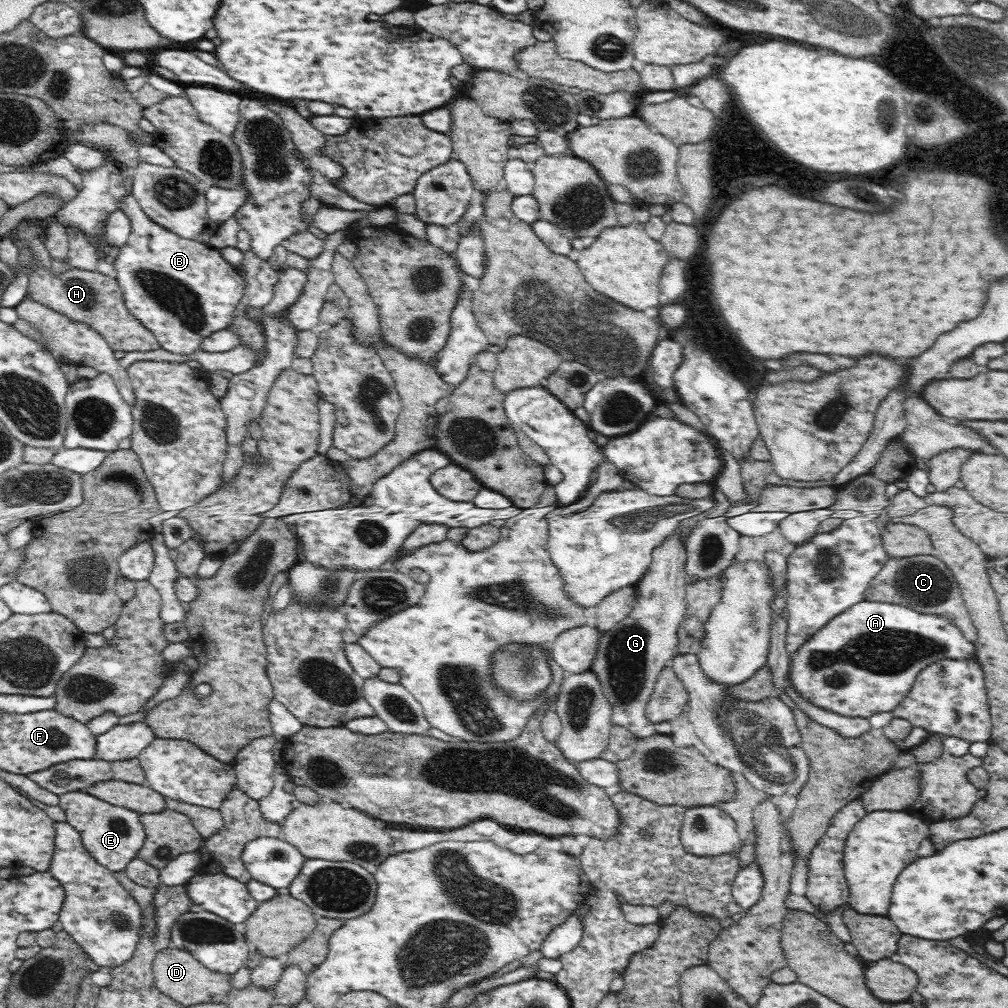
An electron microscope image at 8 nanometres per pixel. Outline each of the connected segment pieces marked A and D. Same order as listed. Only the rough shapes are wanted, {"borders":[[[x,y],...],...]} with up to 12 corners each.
{"borders":[[[862,600],[790,656],[790,688],[848,718],[975,656],[956,623]],[[160,950],[156,988],[185,1007],[226,1003],[231,975],[189,951]]]}

